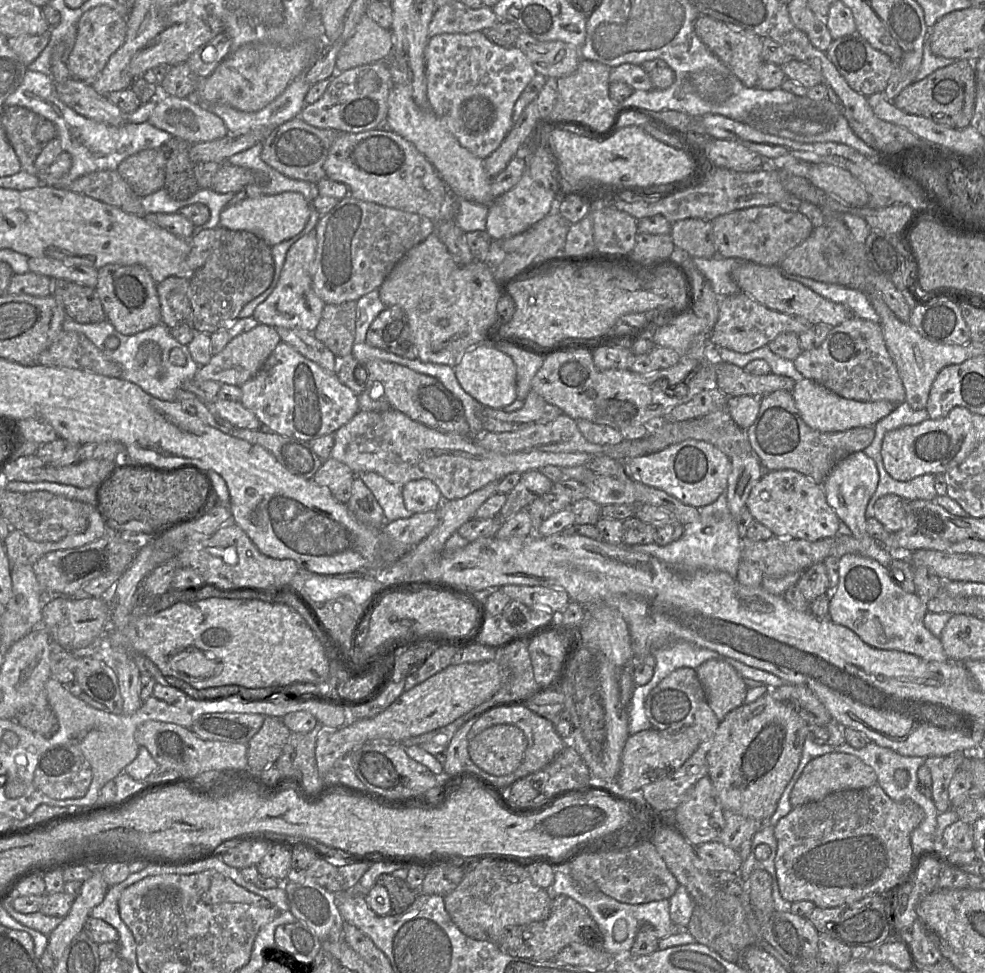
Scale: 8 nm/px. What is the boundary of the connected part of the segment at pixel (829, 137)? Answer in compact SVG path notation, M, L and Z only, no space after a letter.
M842 114L828 131L810 137L810 143L815 142L836 142L846 144L867 157L880 160L884 165L888 164L882 154L879 154L874 148L867 145L854 133Z

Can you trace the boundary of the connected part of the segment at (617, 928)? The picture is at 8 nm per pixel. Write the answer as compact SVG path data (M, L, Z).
M669 900L653 901L644 904L626 904L618 901L614 911L603 911L605 949L610 955L630 948L640 927L650 924L654 927L657 938L683 931L675 926L670 918Z

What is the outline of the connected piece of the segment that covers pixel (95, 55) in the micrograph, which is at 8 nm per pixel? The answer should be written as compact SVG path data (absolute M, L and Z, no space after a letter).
M97 6L85 12L78 22L75 43L67 57L67 66L72 78L87 83L93 81L123 44L126 32L125 17L108 6Z

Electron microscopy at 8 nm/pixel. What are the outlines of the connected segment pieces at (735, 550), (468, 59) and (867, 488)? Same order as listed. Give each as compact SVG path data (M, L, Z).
M726 491L716 501L700 507L698 510L700 521L684 525L683 534L674 542L665 546L654 543L634 545L632 549L656 557L669 567L684 574L699 569L711 569L724 571L737 578L739 563L742 559L743 540L739 536L737 522L730 513Z
M480 31L433 35L424 59L427 96L434 113L464 148L487 158L511 130L514 105L537 74L531 62L518 48L498 46Z
M863 451L855 452L842 459L831 470L821 484L827 503L836 512L840 521L844 522L856 540L862 540L867 534L865 516L867 505L874 495L879 482L876 465Z

